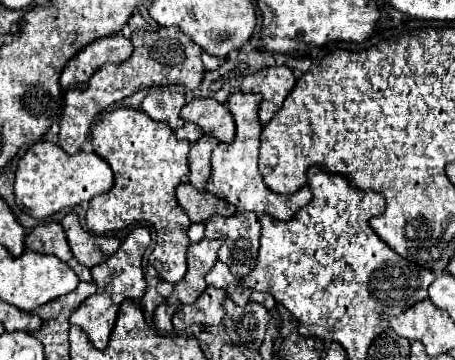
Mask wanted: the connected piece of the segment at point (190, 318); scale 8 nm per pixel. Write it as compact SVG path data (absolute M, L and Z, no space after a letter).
M207 287L195 303L179 307L179 311L173 315L173 327L181 331L181 329L189 327L191 323L219 325L221 319L225 317L225 309L223 309L225 297L227 297L225 289Z

